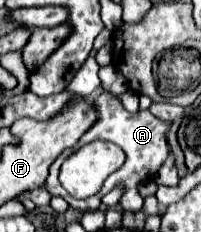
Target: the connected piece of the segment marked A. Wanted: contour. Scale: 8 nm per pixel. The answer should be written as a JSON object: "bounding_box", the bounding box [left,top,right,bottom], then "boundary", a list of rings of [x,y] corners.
{"bounding_box":[44,91,172,211],"boundary":[[[102,91],[102,93],[92,101],[92,107],[94,107],[94,111],[96,111],[96,121],[94,121],[94,125],[80,137],[78,147],[82,147],[82,145],[86,145],[86,143],[90,143],[90,141],[94,141],[94,139],[112,141],[112,143],[116,143],[116,145],[126,153],[124,165],[122,165],[118,171],[114,171],[114,173],[110,174],[110,177],[107,177],[104,181],[102,191],[98,191],[98,193],[92,195],[90,199],[74,199],[74,197],[70,197],[70,193],[68,193],[66,189],[62,189],[62,185],[58,183],[60,165],[62,165],[64,159],[68,159],[68,155],[72,153],[72,149],[66,149],[66,151],[50,165],[50,175],[48,175],[44,187],[46,187],[52,195],[64,197],[64,199],[70,203],[70,207],[76,209],[76,211],[86,211],[86,209],[88,209],[88,211],[94,211],[94,209],[98,209],[102,195],[106,195],[108,191],[112,191],[112,189],[116,189],[116,187],[122,187],[124,193],[122,193],[122,197],[120,197],[120,201],[118,201],[118,207],[122,207],[124,211],[142,211],[142,197],[140,197],[140,193],[138,193],[138,185],[140,185],[142,181],[154,179],[156,173],[158,173],[158,169],[160,169],[162,163],[166,161],[168,151],[170,151],[170,149],[168,149],[168,141],[166,141],[166,131],[170,129],[172,123],[154,117],[148,109],[138,111],[138,113],[130,113],[130,111],[126,111],[126,109],[120,105],[120,101],[116,101],[116,97],[114,97],[112,93],[108,93],[108,91]]]}

